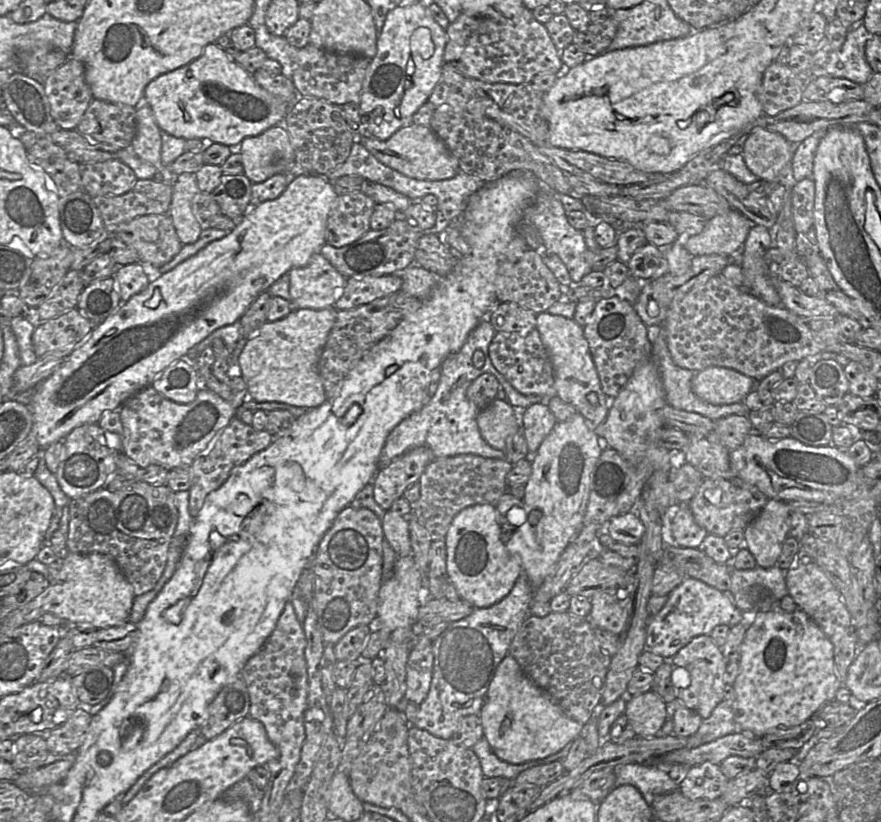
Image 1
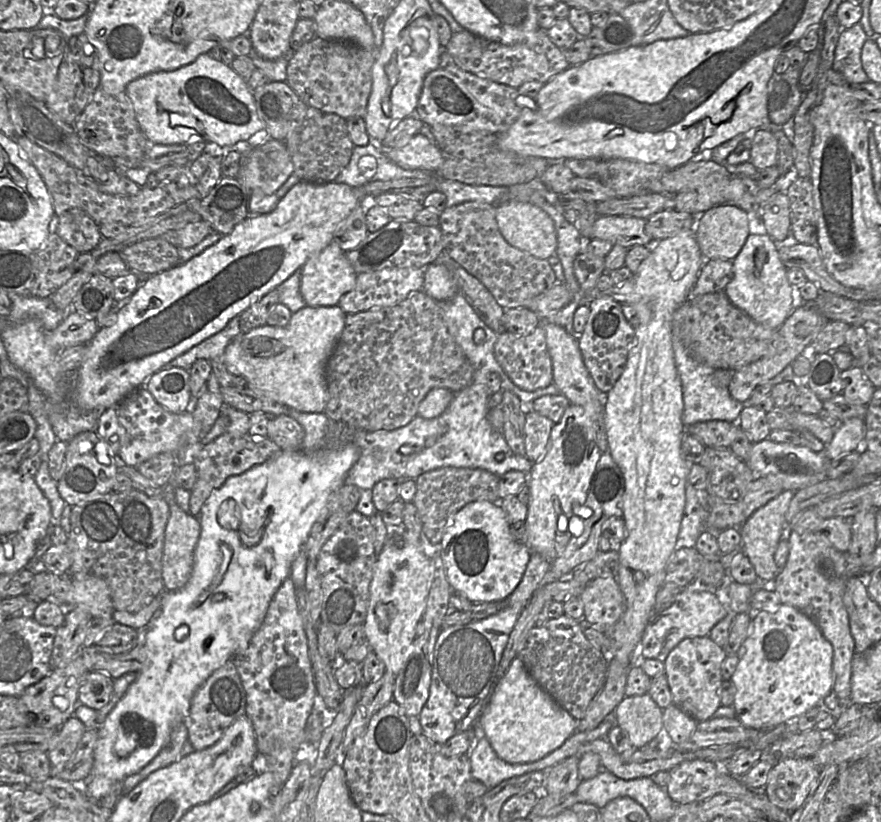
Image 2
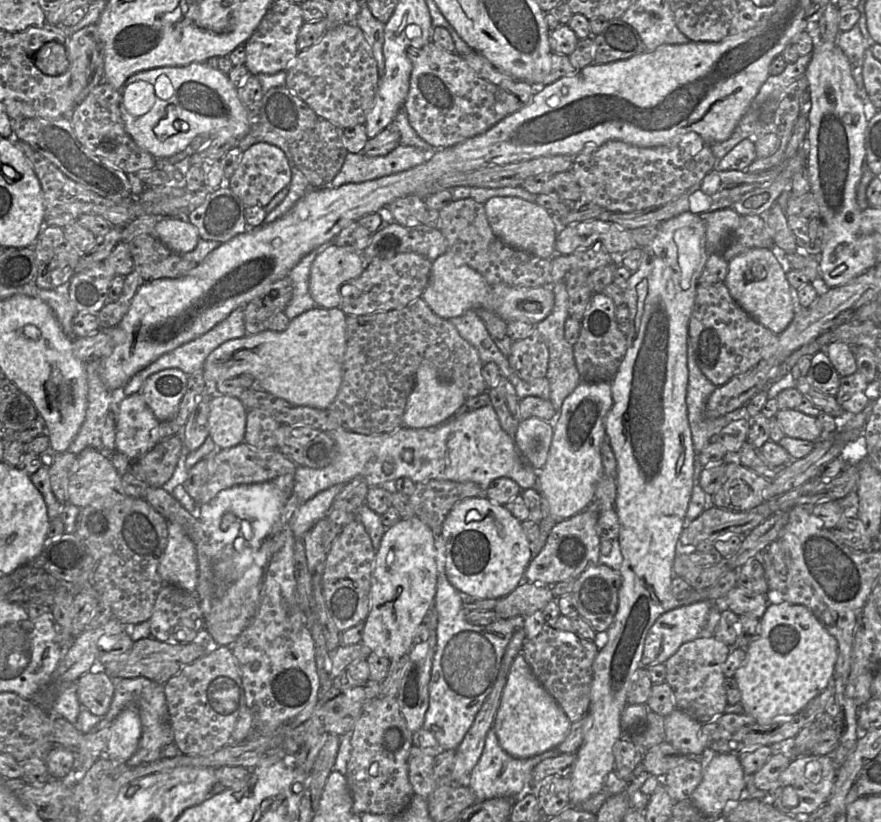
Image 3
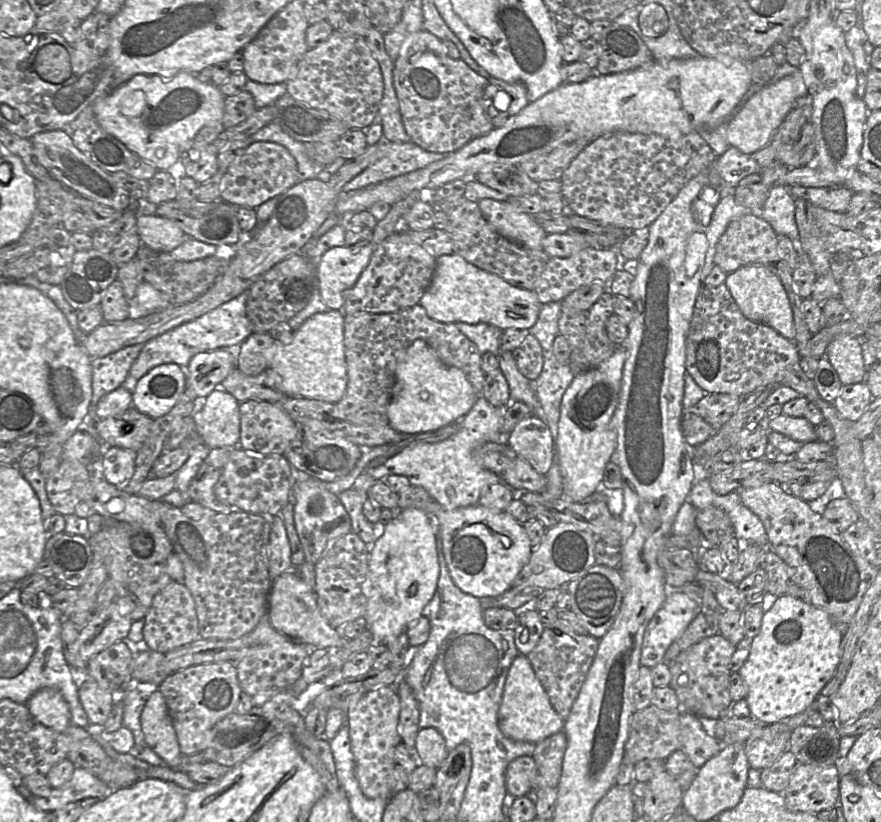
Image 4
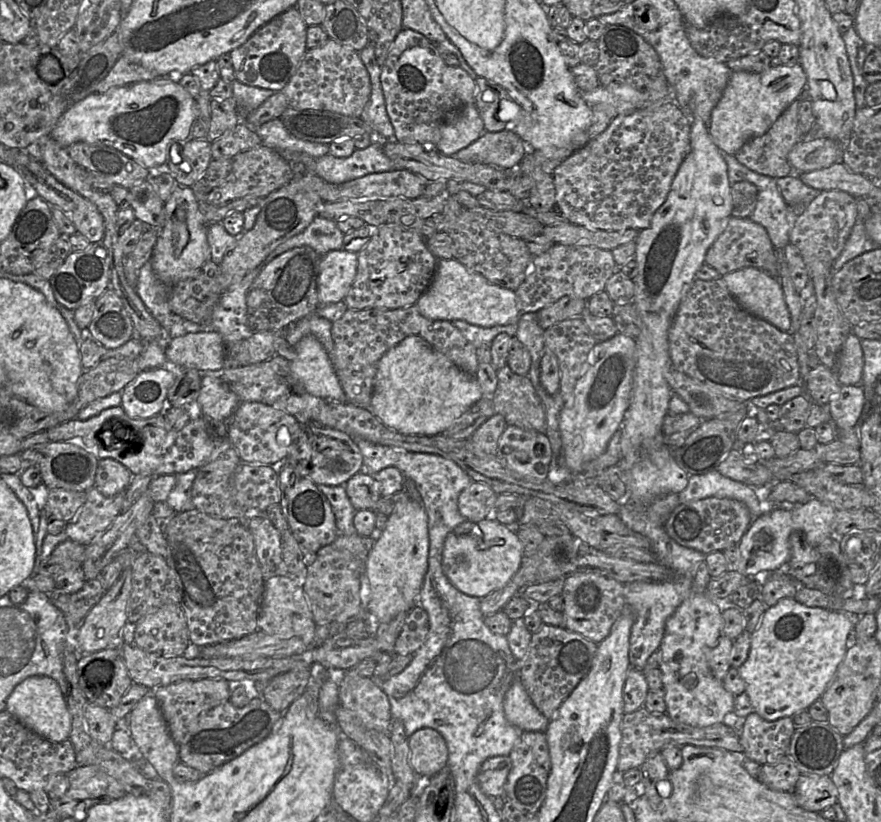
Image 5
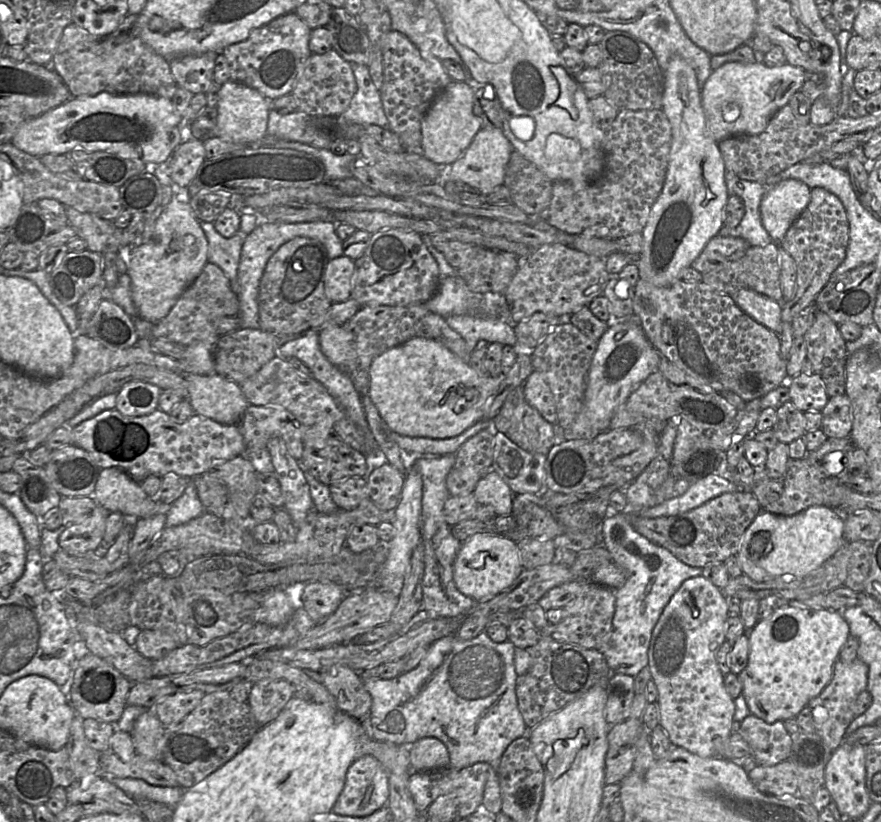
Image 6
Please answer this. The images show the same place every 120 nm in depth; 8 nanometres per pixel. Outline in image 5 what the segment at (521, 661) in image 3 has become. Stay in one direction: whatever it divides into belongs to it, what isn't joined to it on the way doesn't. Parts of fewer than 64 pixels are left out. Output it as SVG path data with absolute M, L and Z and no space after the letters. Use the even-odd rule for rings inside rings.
M517 676L505 694L504 713L507 721L523 732L545 732L550 722L533 704Z

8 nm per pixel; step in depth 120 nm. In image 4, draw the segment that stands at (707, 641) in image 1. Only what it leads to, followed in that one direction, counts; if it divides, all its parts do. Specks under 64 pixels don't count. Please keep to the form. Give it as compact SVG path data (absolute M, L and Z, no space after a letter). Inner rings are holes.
M721 634L708 637L681 652L670 662L669 669L672 687L680 701L678 712L691 712L699 718L718 720L722 712L729 709L733 702L730 695L729 663L736 646Z

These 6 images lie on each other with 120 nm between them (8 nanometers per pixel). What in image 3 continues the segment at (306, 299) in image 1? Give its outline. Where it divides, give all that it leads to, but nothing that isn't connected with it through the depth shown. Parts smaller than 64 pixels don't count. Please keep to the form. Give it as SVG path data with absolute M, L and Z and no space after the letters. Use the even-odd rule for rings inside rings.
M336 244L329 245L314 259L309 292L318 307L339 307L341 288L358 278L367 267L362 254Z

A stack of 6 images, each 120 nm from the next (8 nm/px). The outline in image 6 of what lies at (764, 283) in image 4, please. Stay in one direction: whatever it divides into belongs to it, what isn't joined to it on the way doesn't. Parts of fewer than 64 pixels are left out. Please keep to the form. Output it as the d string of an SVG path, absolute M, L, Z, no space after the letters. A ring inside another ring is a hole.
M741 289L730 295L735 303L757 322L778 335L782 329L781 302L775 301L752 289Z

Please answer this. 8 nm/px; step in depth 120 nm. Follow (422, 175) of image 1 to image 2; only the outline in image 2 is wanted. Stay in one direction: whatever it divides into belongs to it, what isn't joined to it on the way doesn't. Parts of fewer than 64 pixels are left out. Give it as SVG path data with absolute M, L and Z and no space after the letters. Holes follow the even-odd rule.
M420 132L405 146L386 150L386 154L391 161L404 169L421 169L434 173L440 169L446 158L440 148Z

